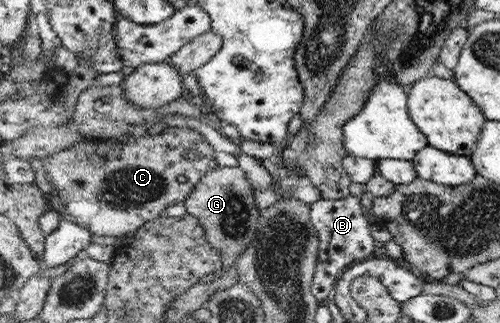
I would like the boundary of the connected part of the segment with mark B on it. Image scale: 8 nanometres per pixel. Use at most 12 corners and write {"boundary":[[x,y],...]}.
{"boundary":[[360,197],[310,204],[319,237],[311,292],[379,253]]}

